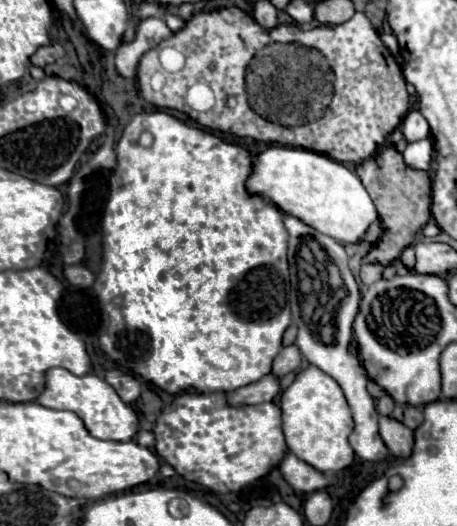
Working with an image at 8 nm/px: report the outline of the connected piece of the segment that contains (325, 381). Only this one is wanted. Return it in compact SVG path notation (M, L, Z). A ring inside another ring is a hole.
M306 366L296 374L296 380L280 394L282 428L288 450L300 460L308 460L320 472L338 472L352 464L354 452L348 436L354 428L350 406L340 384L316 366Z

